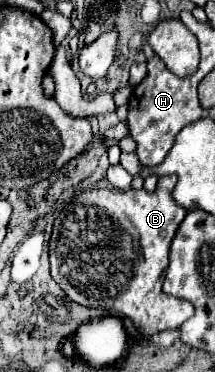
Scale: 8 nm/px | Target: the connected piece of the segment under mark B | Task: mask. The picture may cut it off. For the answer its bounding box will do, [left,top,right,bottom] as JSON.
[49,175,193,335]

